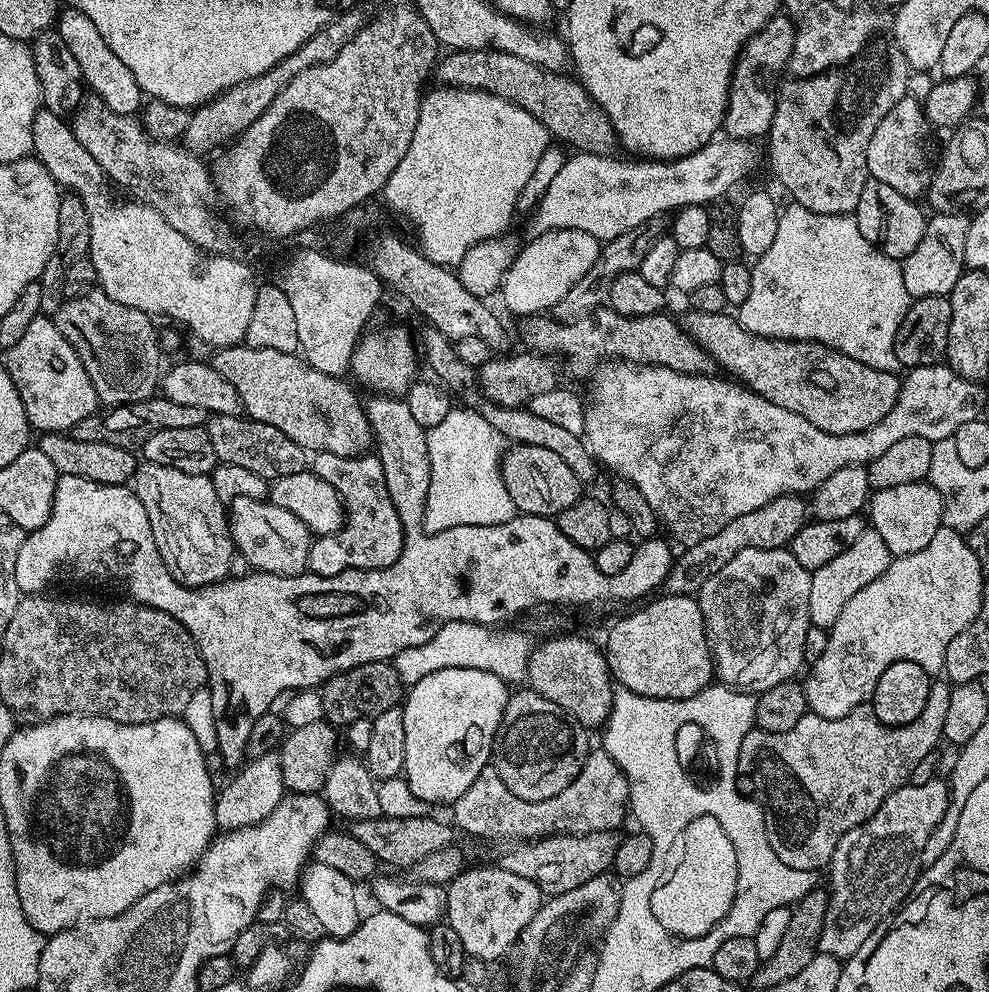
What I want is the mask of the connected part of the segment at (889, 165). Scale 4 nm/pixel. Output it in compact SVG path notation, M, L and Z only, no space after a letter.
M911 95L899 99L875 127L874 135L870 138L866 152L869 177L893 187L904 197L915 200L923 197L932 173L932 161L928 158L928 132L930 125L921 101Z

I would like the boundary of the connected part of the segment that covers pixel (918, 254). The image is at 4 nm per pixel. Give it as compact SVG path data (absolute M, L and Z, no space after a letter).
M932 214L927 217L928 225L922 234L922 242L918 242L918 250L914 250L914 254L910 254L902 262L902 282L906 285L906 294L912 299L930 298L931 296L948 296L954 290L954 282L958 282L958 278L966 271L964 259L966 258L966 234L968 233L969 217L964 214Z

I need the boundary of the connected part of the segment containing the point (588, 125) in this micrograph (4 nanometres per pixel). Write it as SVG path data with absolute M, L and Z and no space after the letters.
M498 50L449 51L441 55L435 63L434 80L446 88L469 88L475 92L488 92L491 96L502 98L538 118L548 132L549 137L556 136L561 145L573 144L576 152L589 152L599 156L611 156L618 148L618 137L610 118L590 98L590 94L580 85L579 79L564 72L548 72L526 62L523 58L514 58Z

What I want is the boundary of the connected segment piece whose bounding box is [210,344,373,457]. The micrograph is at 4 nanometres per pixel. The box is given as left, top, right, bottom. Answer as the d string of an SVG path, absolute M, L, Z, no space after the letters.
M239 344L217 349L213 353L210 363L212 368L218 370L218 372L222 374L224 380L230 382L230 384L234 386L235 392L239 395L241 407L249 419L266 422L267 425L277 427L278 430L281 430L282 434L286 434L288 438L293 439L294 442L297 442L298 445L302 446L305 451L312 454L322 452L336 454L339 457L354 457L363 455L371 447L371 444L373 443L372 430L366 418L365 407L363 406L361 397L358 398L356 396L355 392L345 383L345 379L328 375L324 372L316 370L314 367L310 367L301 355L293 352L263 349L261 347L250 347L245 344Z

